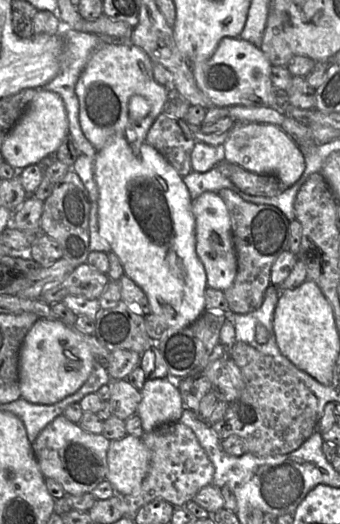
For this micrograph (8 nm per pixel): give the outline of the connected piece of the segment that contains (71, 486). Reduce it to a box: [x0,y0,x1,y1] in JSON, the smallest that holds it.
[33,415,111,495]

